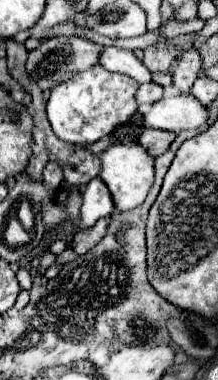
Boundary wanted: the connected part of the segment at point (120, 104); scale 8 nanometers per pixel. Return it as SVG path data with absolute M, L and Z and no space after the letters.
M95 65L73 79L59 83L51 89L51 97L47 101L47 117L55 135L61 141L75 145L91 145L103 137L107 137L117 125L127 123L137 111L137 93L139 83L123 73L111 73L101 65Z

